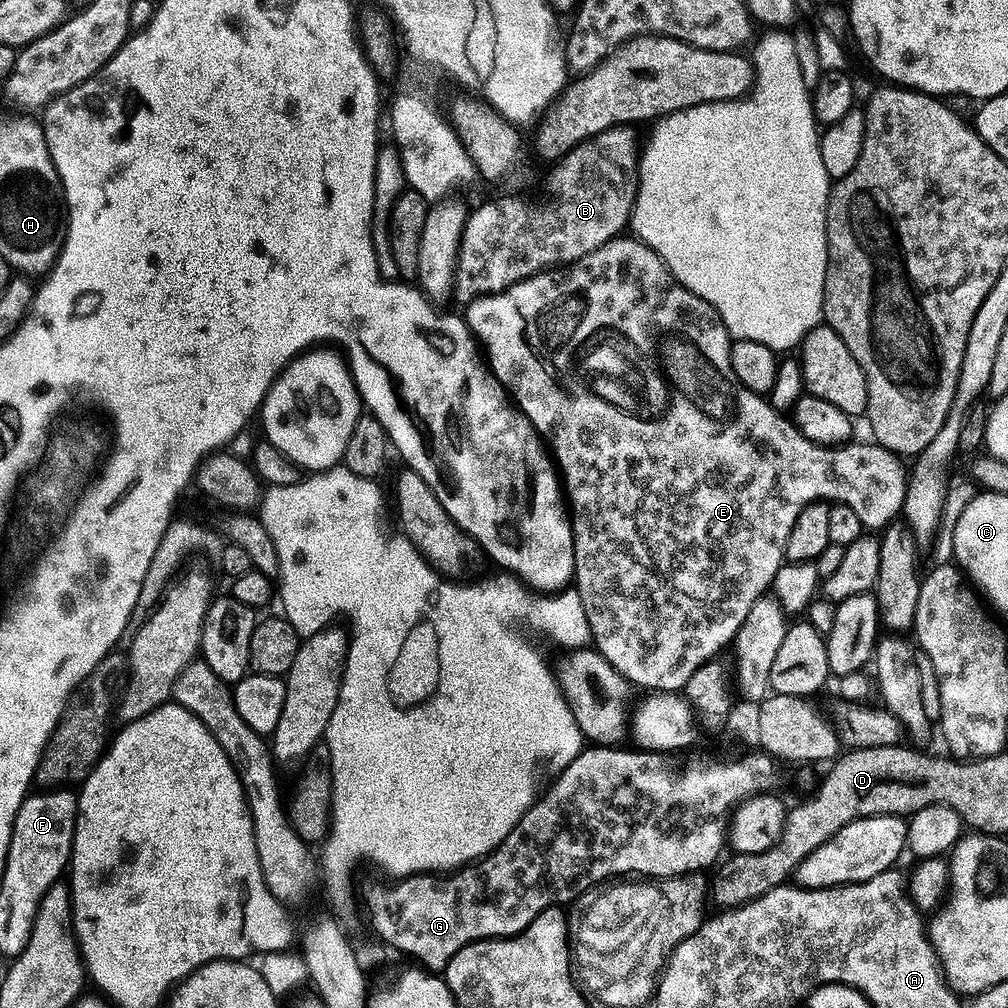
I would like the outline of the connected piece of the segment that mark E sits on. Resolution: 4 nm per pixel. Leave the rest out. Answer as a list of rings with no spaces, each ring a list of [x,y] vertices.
[[[635,238],[626,239],[612,240],[608,245],[594,250],[592,254],[582,258],[576,264],[570,264],[567,267],[556,267],[547,272],[538,273],[537,276],[530,277],[528,280],[522,281],[520,284],[516,284],[496,296],[478,297],[472,304],[467,305],[466,319],[470,330],[476,335],[483,355],[486,357],[488,367],[492,369],[492,375],[504,387],[504,391],[508,393],[516,407],[524,413],[524,417],[536,427],[536,433],[539,434],[541,440],[550,449],[551,455],[558,465],[558,472],[562,477],[563,487],[566,489],[566,500],[570,505],[570,519],[572,521],[572,533],[574,534],[574,554],[576,555],[574,588],[575,591],[580,593],[582,606],[586,606],[595,651],[603,654],[606,662],[610,662],[610,666],[614,666],[614,670],[618,670],[618,674],[622,674],[628,679],[629,684],[637,689],[645,688],[645,693],[648,694],[680,694],[683,693],[686,682],[690,682],[690,678],[694,678],[694,674],[698,674],[698,670],[702,670],[702,666],[711,664],[713,660],[717,659],[721,655],[720,651],[723,648],[731,649],[733,647],[736,636],[742,630],[743,623],[746,622],[746,618],[750,615],[750,610],[773,587],[775,576],[780,568],[786,564],[788,539],[804,508],[821,502],[827,502],[831,505],[845,504],[854,510],[854,514],[858,514],[858,518],[862,518],[865,529],[874,530],[872,528],[878,528],[878,530],[884,530],[901,519],[910,476],[906,468],[904,472],[905,461],[901,457],[896,456],[893,452],[888,452],[875,443],[869,442],[869,444],[860,445],[856,444],[857,442],[852,442],[847,446],[825,446],[810,442],[797,430],[795,423],[777,412],[765,397],[759,396],[757,392],[751,392],[746,386],[742,386],[738,382],[738,376],[734,374],[734,366],[730,366],[730,354],[734,343],[733,337],[728,335],[728,328],[720,321],[720,315],[717,314],[716,309],[710,307],[701,296],[695,296],[688,288],[683,288],[676,281],[671,270],[664,265],[663,258],[654,249],[647,248],[641,240]]]

